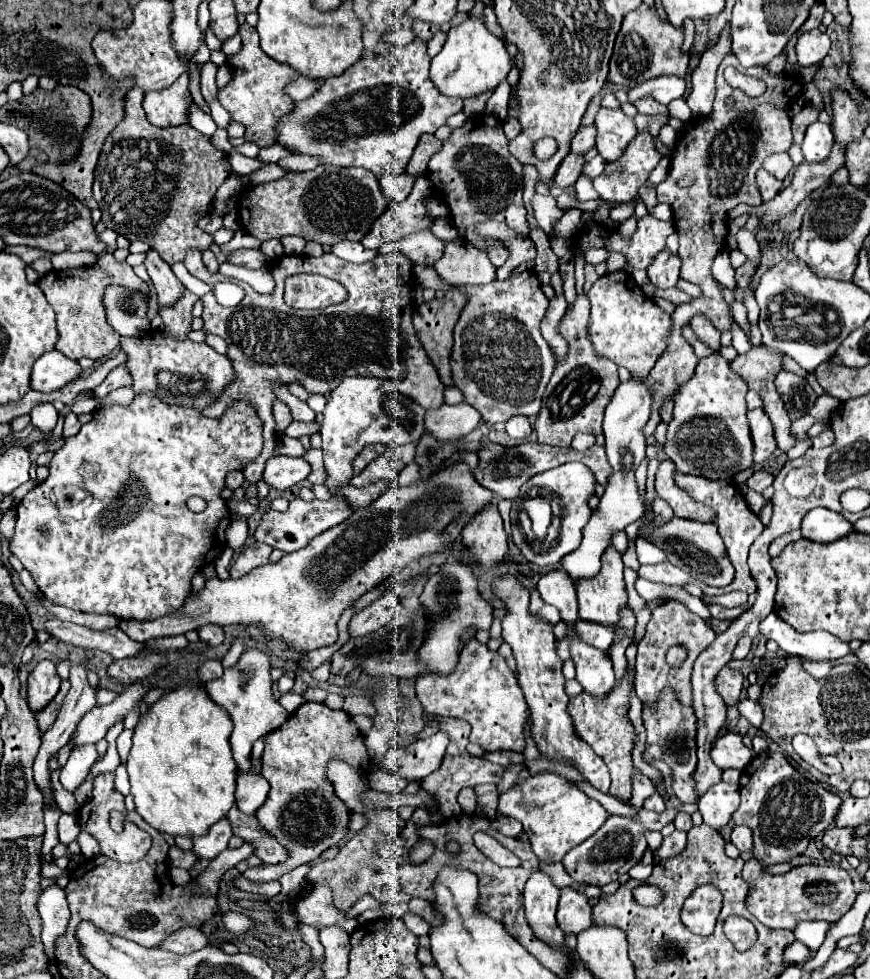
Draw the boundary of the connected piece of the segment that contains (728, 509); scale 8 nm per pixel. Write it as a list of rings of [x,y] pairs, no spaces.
[[[675,473],[675,483],[687,491],[687,495],[691,495],[691,499],[705,503],[707,507],[715,509],[715,525],[719,527],[719,535],[727,547],[727,555],[731,559],[731,565],[735,567],[735,579],[731,581],[731,585],[721,587],[721,589],[713,589],[705,583],[701,584],[704,594],[708,596],[720,596],[723,593],[731,593],[731,591],[745,591],[749,595],[755,593],[755,581],[749,575],[749,567],[747,567],[747,553],[749,547],[753,545],[753,541],[759,537],[759,533],[763,531],[763,523],[759,521],[759,517],[749,509],[745,497],[741,495],[741,491],[735,487],[733,481],[729,479],[719,479],[719,481],[711,481],[705,477],[693,477],[693,475],[683,475],[683,473]]]

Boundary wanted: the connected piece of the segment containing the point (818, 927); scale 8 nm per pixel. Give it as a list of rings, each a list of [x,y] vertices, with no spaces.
[[[801,921],[793,929],[793,935],[797,941],[805,943],[811,951],[817,951],[823,945],[823,941],[827,939],[829,929],[831,929],[829,921]]]

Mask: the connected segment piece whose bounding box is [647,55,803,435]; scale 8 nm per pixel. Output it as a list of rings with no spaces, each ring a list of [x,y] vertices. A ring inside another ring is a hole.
[[[729,55],[723,59],[723,63],[717,69],[717,95],[713,103],[713,111],[709,117],[693,119],[691,127],[683,131],[677,141],[677,147],[671,155],[671,169],[667,179],[657,187],[657,201],[667,203],[673,209],[675,217],[675,229],[679,233],[679,257],[683,261],[681,265],[681,277],[685,281],[691,281],[703,289],[703,295],[699,299],[693,299],[691,303],[677,306],[673,311],[673,333],[669,337],[669,347],[665,353],[657,359],[655,367],[651,369],[649,383],[655,391],[655,405],[651,419],[647,423],[649,435],[655,431],[655,427],[661,423],[659,409],[663,401],[673,399],[679,391],[679,385],[685,385],[695,373],[697,357],[693,353],[693,347],[681,337],[681,327],[685,321],[689,321],[695,313],[703,313],[719,331],[729,331],[731,317],[729,309],[719,293],[719,287],[711,275],[711,263],[713,257],[725,249],[725,237],[727,237],[727,211],[733,209],[739,203],[755,201],[755,207],[761,205],[761,195],[755,185],[755,173],[761,169],[761,163],[767,155],[787,151],[793,145],[791,139],[791,119],[785,115],[783,105],[797,97],[803,89],[799,75],[783,75],[783,77],[763,77],[767,83],[767,91],[761,97],[749,97],[743,91],[733,91],[731,85],[723,79],[725,67],[737,67],[737,71],[745,71],[735,55]],[[725,97],[735,97],[735,105],[729,109],[725,105]],[[691,175],[695,181],[691,187],[677,187],[677,181]]]

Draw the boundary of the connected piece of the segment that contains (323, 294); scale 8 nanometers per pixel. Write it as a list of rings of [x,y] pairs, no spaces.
[[[321,275],[287,277],[285,303],[295,309],[321,309],[341,303],[347,291],[333,279]]]

